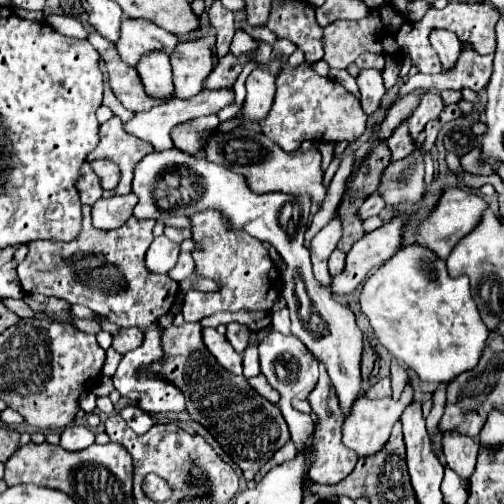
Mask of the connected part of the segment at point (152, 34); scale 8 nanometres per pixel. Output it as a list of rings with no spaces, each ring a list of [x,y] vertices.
[[[124,18],[120,26],[120,38],[116,42],[116,50],[130,66],[136,66],[142,52],[164,50],[172,54],[178,38],[144,18]]]

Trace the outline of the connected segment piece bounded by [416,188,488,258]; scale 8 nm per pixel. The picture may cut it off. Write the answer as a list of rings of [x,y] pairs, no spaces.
[[[446,188],[438,206],[436,206],[436,210],[430,212],[428,218],[424,220],[416,240],[420,244],[428,246],[430,250],[434,250],[440,258],[448,258],[452,248],[478,226],[486,208],[488,208],[488,202],[482,196],[478,196],[474,192],[466,192],[462,188]]]

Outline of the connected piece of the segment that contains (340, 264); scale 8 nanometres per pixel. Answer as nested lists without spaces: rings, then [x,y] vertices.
[[[334,250],[334,252],[330,254],[330,258],[328,258],[328,268],[330,268],[330,274],[332,274],[332,276],[336,276],[336,274],[342,272],[342,268],[344,268],[344,258],[346,258],[346,254],[344,254],[342,250]]]

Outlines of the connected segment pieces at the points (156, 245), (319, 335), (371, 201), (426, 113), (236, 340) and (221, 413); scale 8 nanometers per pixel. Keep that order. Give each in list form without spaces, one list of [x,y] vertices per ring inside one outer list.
[[[162,234],[160,238],[154,238],[154,242],[146,252],[146,268],[152,274],[166,274],[176,266],[178,254],[180,246],[176,242],[166,240],[166,236]]]
[[[178,148],[146,154],[134,168],[132,194],[138,198],[138,204],[134,206],[134,218],[138,220],[164,222],[170,216],[190,216],[194,212],[216,210],[228,220],[230,230],[246,232],[258,240],[270,242],[280,252],[286,264],[282,270],[282,296],[290,310],[292,334],[302,338],[306,348],[326,366],[340,410],[348,416],[362,384],[362,332],[356,326],[352,310],[338,304],[330,290],[322,290],[314,282],[310,252],[304,246],[310,198],[294,198],[282,192],[254,194],[246,178],[240,174],[224,170],[206,160],[206,156],[192,156]]]
[[[372,194],[370,198],[364,200],[364,204],[358,208],[358,218],[366,220],[370,216],[378,216],[382,212],[382,198],[378,198],[378,194]]]
[[[430,90],[426,92],[422,98],[420,98],[420,104],[416,106],[416,110],[412,112],[412,116],[408,118],[408,128],[410,128],[410,134],[416,138],[422,130],[424,130],[424,124],[432,118],[438,118],[438,114],[444,110],[444,102],[440,98],[440,94],[436,90]]]
[[[230,322],[226,328],[228,328],[228,330],[226,330],[228,342],[232,344],[232,348],[234,348],[238,354],[242,354],[242,352],[246,350],[246,346],[248,346],[248,340],[250,340],[252,330],[250,330],[248,326],[240,324],[240,322]]]
[[[184,322],[182,326],[164,328],[162,340],[166,358],[154,370],[162,374],[162,378],[170,378],[170,382],[178,384],[178,388],[186,396],[188,414],[192,420],[210,428],[210,434],[220,442],[224,452],[242,468],[246,480],[254,480],[254,474],[278,452],[288,440],[288,426],[276,404],[264,400],[256,394],[244,376],[234,376],[228,370],[222,370],[206,346],[202,346],[202,326],[198,322]]]

